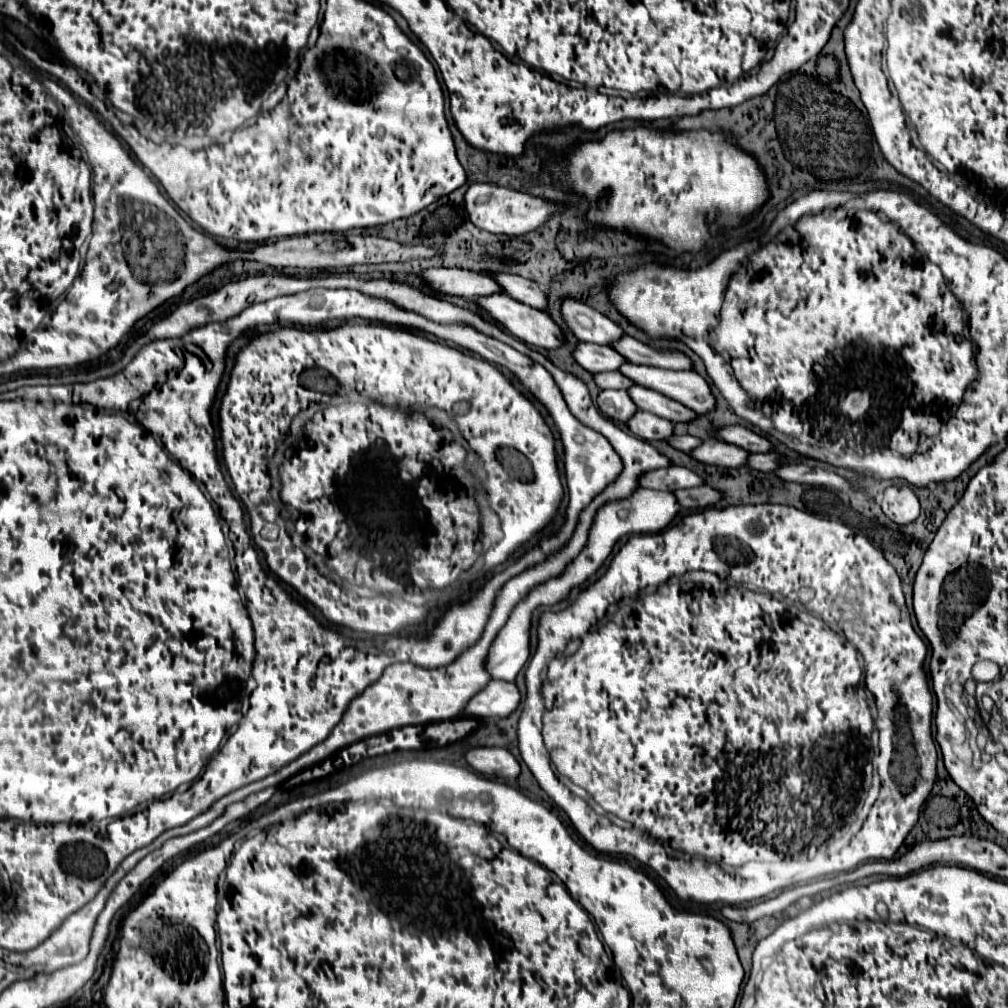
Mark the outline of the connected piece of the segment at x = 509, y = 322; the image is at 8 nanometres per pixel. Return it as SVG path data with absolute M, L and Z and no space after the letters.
M506 294L478 298L478 304L490 314L492 320L502 324L518 340L546 350L556 350L566 344L562 328L542 310L516 302Z

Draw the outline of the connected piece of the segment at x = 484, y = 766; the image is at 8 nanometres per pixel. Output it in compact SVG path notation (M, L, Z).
M472 748L466 760L486 776L502 780L516 780L520 776L520 764L506 748Z

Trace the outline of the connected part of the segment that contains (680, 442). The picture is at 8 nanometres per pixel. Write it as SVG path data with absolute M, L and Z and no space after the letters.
M672 436L668 442L670 442L674 448L684 450L684 452L690 452L690 450L694 450L698 444L702 444L702 440L696 438L696 436Z

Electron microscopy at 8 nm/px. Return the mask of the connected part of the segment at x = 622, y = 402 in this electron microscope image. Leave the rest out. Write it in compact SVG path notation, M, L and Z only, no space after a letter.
M602 390L596 402L608 418L618 422L628 422L630 416L638 412L638 406L634 406L634 400L626 390Z

